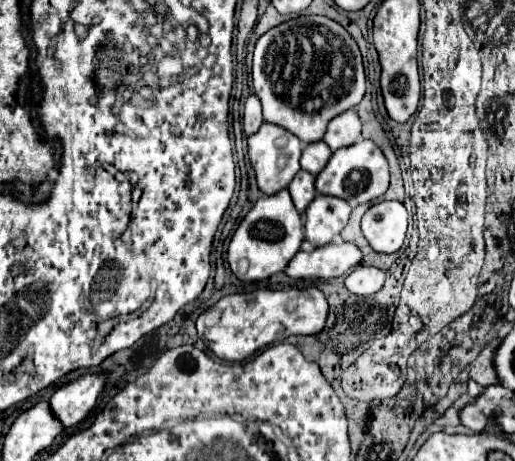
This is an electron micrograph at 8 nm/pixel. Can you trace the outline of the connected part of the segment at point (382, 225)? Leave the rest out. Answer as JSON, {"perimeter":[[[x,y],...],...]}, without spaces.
{"perimeter":[[[379,201],[363,215],[361,229],[373,251],[395,253],[405,241],[407,209],[399,201]]]}

